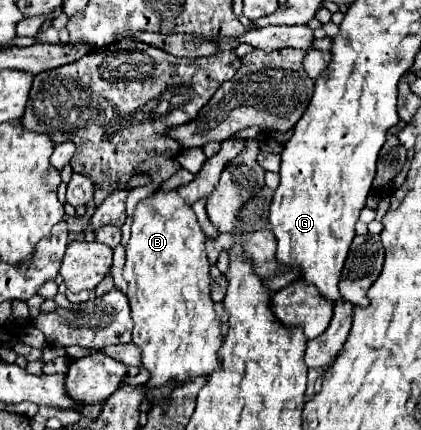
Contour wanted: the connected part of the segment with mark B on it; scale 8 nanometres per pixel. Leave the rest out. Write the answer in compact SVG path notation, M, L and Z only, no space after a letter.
M155 192L153 196L141 200L135 206L131 222L131 240L127 246L127 262L123 268L123 278L129 282L127 298L131 304L133 318L133 344L141 348L141 364L149 370L147 394L145 398L155 404L159 400L171 398L173 390L187 380L199 376L211 376L221 368L219 348L223 342L221 322L213 310L211 300L211 276L205 252L205 234L197 224L195 212L177 192Z

